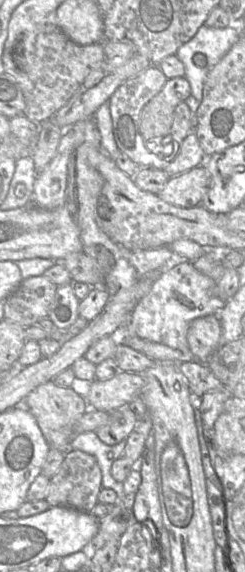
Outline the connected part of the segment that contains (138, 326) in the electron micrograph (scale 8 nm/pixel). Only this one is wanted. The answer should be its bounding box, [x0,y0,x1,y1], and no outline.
[130,261,226,353]

